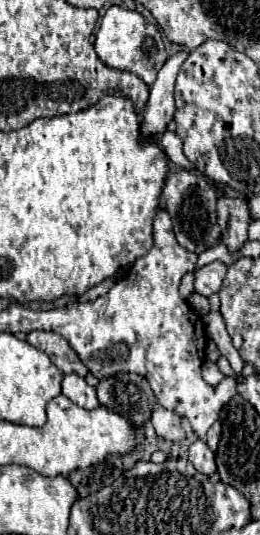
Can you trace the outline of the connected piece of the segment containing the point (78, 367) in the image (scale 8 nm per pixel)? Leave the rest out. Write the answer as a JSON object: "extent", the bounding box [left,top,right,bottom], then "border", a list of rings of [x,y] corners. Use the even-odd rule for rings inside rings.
{"extent":[26,331,88,377],"border":[[[32,331],[26,341],[32,347],[44,351],[64,375],[76,373],[80,377],[86,377],[86,373],[88,373],[86,365],[80,361],[78,353],[70,347],[70,343],[62,335],[48,333],[48,331]]]}

